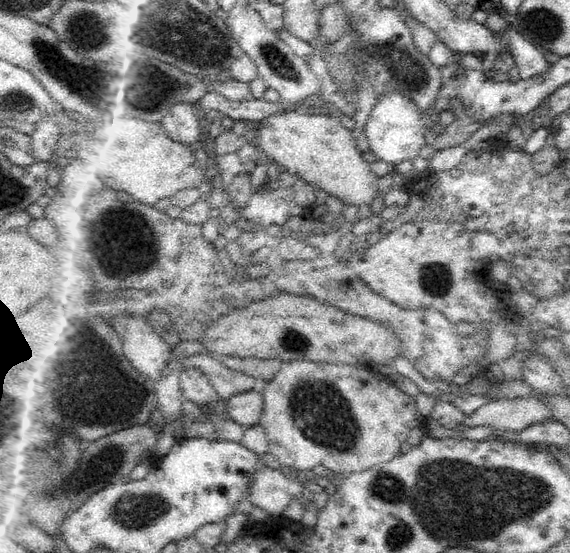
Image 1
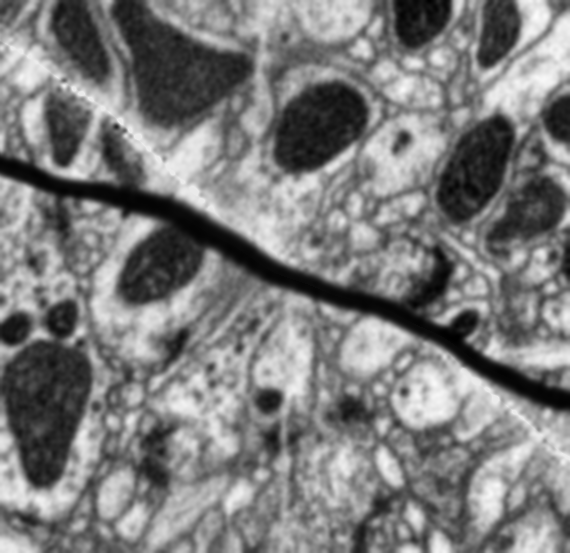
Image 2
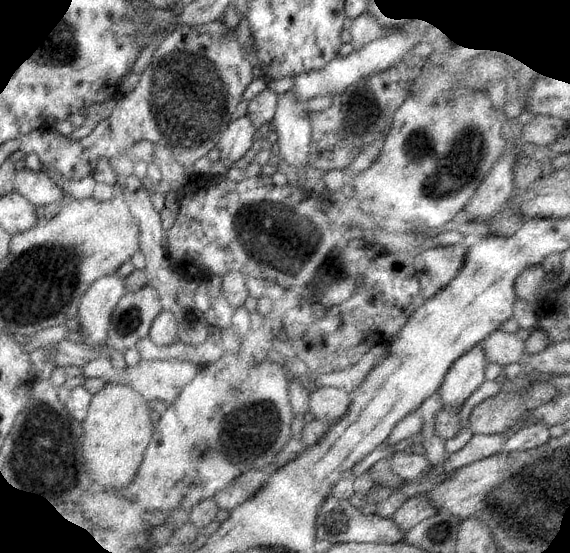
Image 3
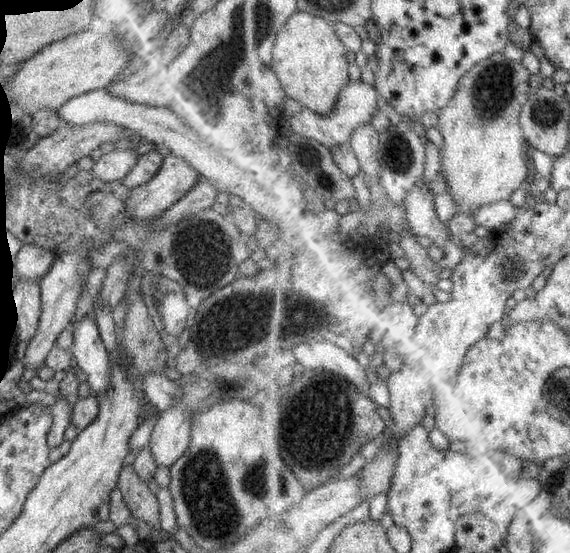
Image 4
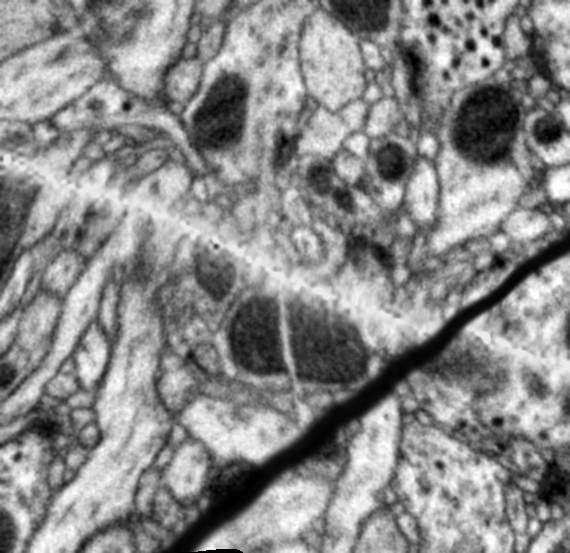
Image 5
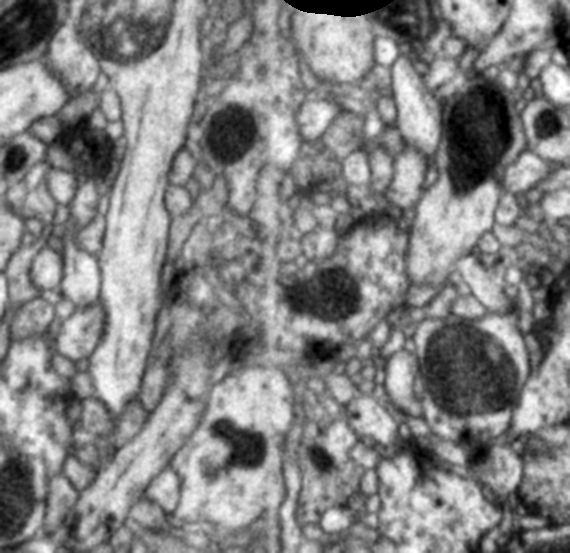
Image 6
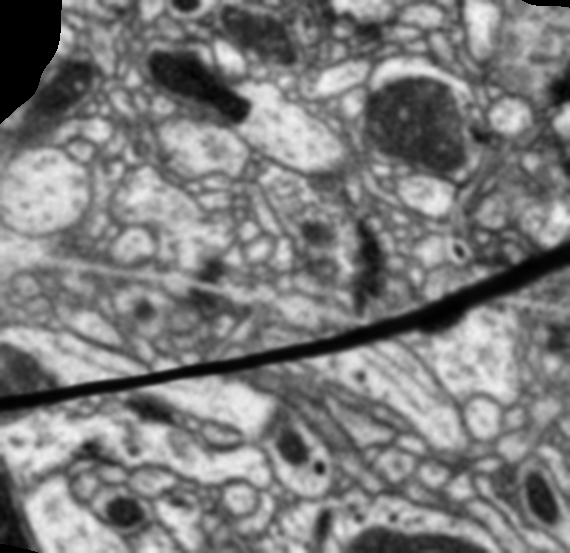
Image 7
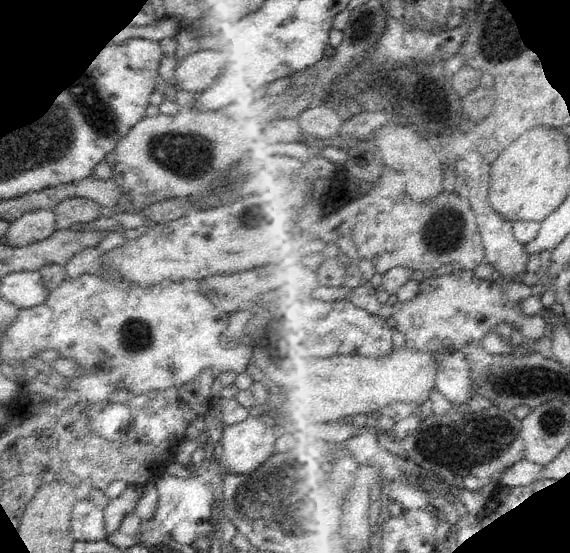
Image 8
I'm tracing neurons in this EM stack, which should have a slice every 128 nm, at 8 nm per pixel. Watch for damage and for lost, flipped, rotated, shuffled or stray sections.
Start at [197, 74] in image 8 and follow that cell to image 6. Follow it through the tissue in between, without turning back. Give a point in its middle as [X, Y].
[46, 269]

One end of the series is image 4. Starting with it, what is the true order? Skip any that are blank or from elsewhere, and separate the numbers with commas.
4, 5, 3, 6, 7, 8, 1, 2

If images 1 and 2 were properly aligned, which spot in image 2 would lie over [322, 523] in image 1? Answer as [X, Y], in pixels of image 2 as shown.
[40, 259]

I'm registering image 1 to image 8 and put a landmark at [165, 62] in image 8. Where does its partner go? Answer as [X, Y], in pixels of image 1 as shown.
[315, 519]

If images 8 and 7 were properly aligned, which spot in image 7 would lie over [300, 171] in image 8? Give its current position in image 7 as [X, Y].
[216, 352]

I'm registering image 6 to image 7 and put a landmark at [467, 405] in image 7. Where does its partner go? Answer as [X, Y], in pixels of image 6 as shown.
[164, 477]

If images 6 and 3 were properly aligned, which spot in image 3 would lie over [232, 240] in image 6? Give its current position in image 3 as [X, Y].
[307, 337]

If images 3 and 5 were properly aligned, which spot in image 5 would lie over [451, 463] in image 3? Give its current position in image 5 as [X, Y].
[66, 217]

